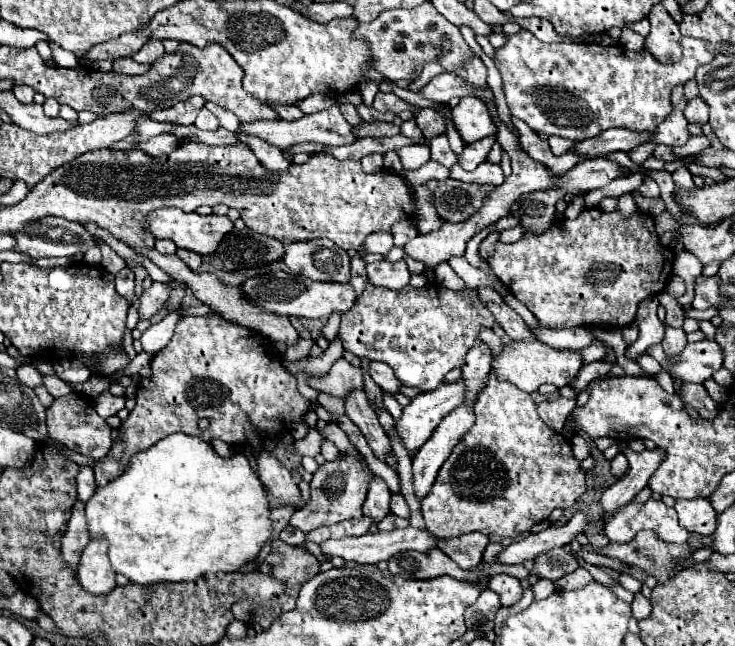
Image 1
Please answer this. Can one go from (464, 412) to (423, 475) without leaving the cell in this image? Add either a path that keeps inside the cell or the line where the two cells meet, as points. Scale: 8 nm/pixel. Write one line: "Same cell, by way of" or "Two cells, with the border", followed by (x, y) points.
Same cell, by way of (441, 444)

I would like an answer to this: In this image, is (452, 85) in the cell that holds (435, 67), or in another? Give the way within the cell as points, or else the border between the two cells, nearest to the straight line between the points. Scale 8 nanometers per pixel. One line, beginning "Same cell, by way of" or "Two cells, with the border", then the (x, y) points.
Two cells, with the border (418, 93), (424, 85), (430, 82), (430, 79), (434, 79), (440, 73), (447, 72)

